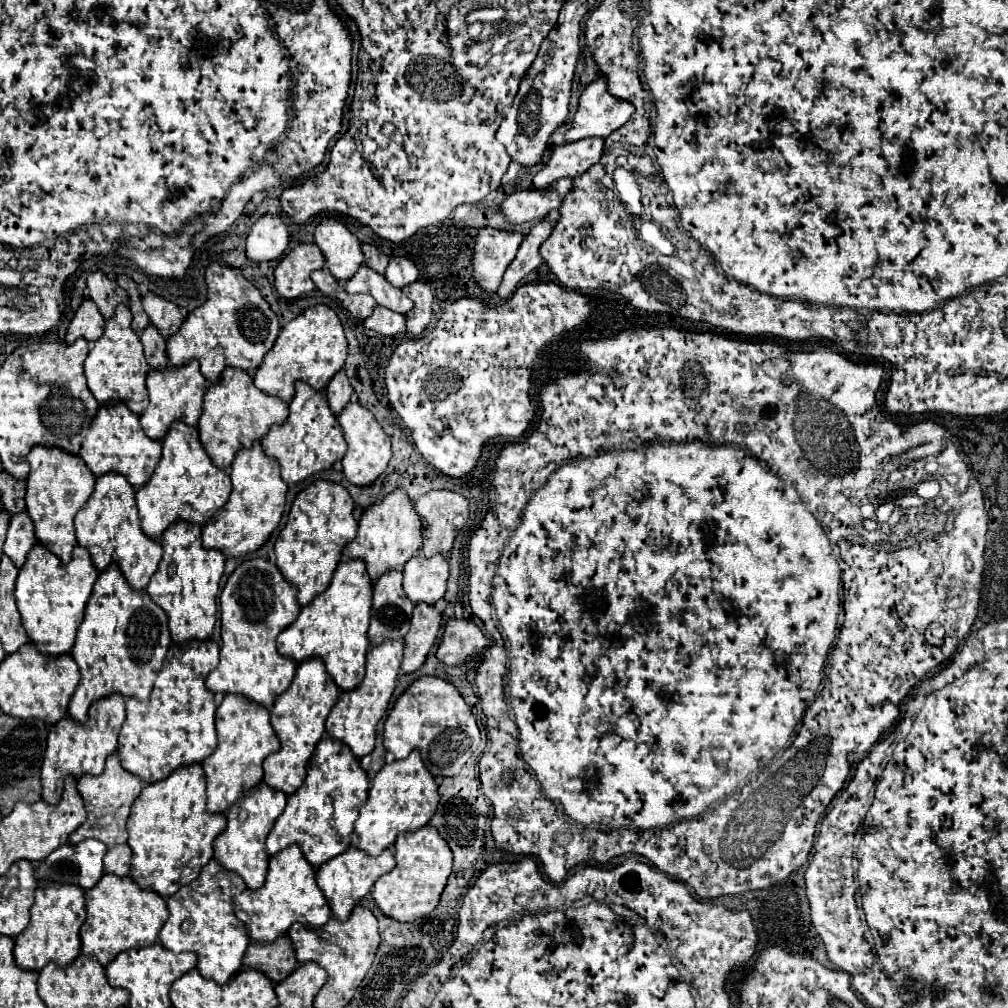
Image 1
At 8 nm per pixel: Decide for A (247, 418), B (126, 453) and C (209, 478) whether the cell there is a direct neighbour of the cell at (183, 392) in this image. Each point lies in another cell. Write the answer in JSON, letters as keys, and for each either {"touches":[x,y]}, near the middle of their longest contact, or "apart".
{"A":{"touches":[202,405]},"B":{"touches":[145,432]},"C":{"touches":[179,421]}}

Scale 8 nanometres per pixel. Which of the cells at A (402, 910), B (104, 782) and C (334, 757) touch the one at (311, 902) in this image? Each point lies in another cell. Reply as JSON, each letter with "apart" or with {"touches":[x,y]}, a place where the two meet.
{"A":"apart","B":"apart","C":{"touches":[300,852]}}

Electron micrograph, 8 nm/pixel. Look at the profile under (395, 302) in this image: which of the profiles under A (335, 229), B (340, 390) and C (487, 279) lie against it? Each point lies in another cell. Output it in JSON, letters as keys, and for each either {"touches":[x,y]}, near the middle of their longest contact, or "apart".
{"A":{"touches":[353,274]},"B":"apart","C":"apart"}

